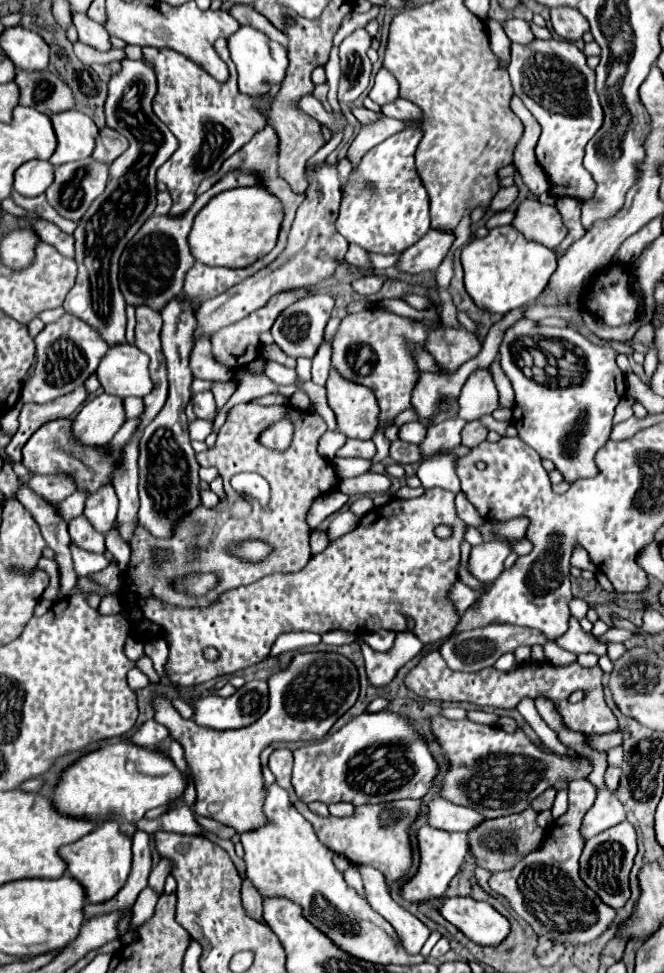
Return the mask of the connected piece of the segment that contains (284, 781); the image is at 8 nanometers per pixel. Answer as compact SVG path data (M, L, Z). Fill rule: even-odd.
M274 749L270 755L270 771L276 777L276 783L288 791L292 805L302 813L302 817L306 817L318 839L332 849L338 855L344 855L350 863L354 865L370 865L378 871L384 873L386 885L390 887L392 883L396 883L398 879L402 879L410 865L412 865L412 847L410 847L410 835L408 829L410 825L418 819L420 811L422 811L422 801L414 801L414 799L400 799L400 801L392 801L392 803L380 803L380 805L360 805L356 807L352 817L318 817L314 815L306 803L302 803L290 783L290 773L292 773L292 751L290 749Z

